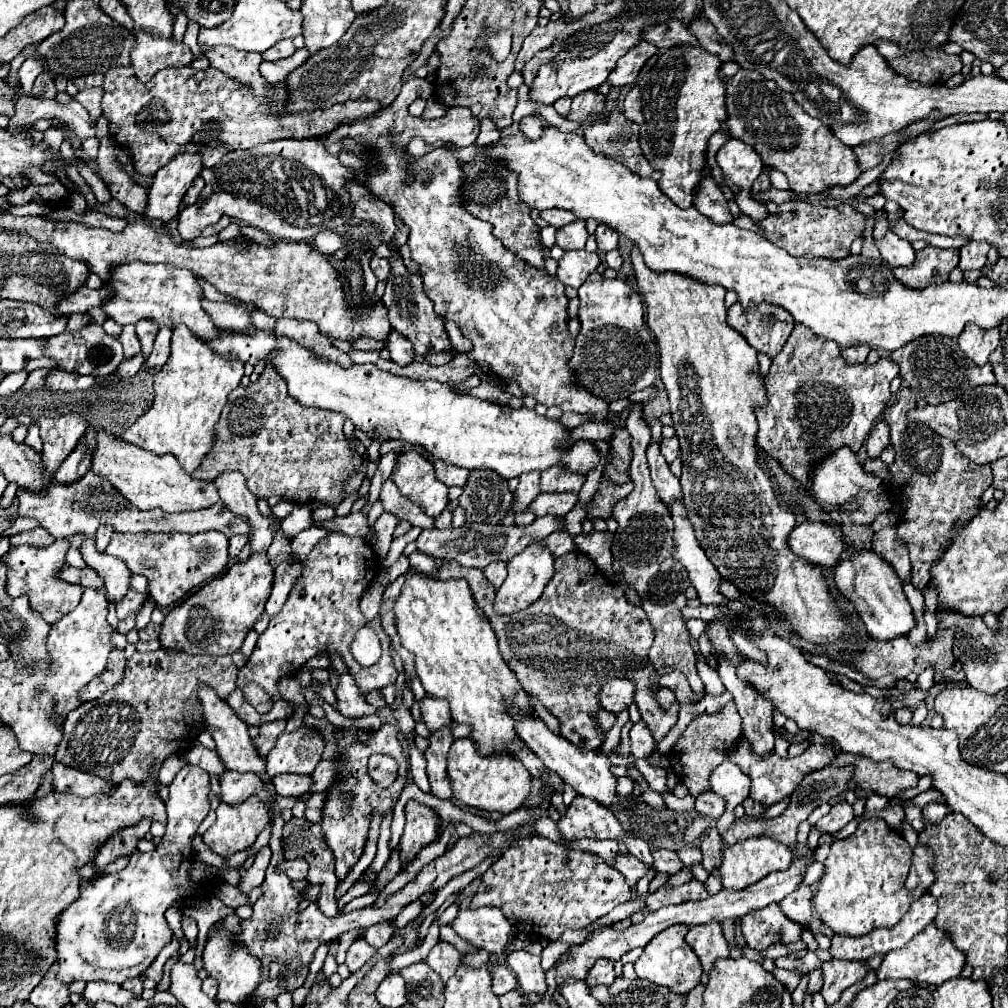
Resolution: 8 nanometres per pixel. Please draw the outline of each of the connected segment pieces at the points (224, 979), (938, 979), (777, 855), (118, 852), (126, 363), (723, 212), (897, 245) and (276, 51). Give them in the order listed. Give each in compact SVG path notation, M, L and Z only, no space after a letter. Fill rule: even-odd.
M209 932L207 946L203 950L203 968L209 972L211 978L217 980L219 992L217 1000L219 1002L233 1002L233 1004L243 1004L251 990L255 990L255 982L259 982L259 960L251 958L247 950L241 946L235 946L231 942L229 932Z
M931 924L919 936L915 936L911 942L907 942L907 946L903 946L899 950L891 950L891 954L887 954L887 958L883 958L883 962L877 970L877 978L879 980L909 978L909 980L925 982L929 986L941 986L945 980L959 976L963 966L965 966L965 952L955 948L949 932Z
M757 836L757 838L747 838L739 844L733 844L725 850L723 854L723 862L721 862L721 880L723 880L723 888L729 890L741 890L747 888L751 884L755 884L759 878L765 878L771 872L777 870L787 870L793 862L793 854L791 850L787 850L787 846L783 846L781 842L775 842L767 836Z
M143 818L141 822L121 828L113 836L109 836L95 856L95 866L99 868L99 872L103 872L103 868L111 864L115 858L133 852L137 848L137 842L149 832L149 828L151 828L151 818Z
M139 354L139 356L131 358L131 360L123 360L117 374L119 374L119 378L131 378L131 376L135 376L139 372L141 366L143 366L143 356Z
M705 170L705 176L701 180L699 192L695 196L695 208L705 214L709 220L713 220L715 224L729 224L733 220L727 200L723 196L723 192L719 190L719 186L715 184L711 170Z
M887 232L881 240L875 242L875 246L881 252L881 258L897 268L897 266L909 266L915 260L915 250L911 248L911 244L907 240L901 240L897 234Z
M283 40L283 42L277 42L271 50L263 52L263 60L267 62L275 62L275 60L281 60L281 58L289 58L295 54L295 44L293 40Z

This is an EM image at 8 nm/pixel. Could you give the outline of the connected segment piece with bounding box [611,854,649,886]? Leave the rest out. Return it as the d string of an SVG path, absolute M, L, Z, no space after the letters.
M617 854L617 858L611 862L611 866L615 870L619 870L627 878L629 886L633 886L649 870L635 856L631 856L631 854Z

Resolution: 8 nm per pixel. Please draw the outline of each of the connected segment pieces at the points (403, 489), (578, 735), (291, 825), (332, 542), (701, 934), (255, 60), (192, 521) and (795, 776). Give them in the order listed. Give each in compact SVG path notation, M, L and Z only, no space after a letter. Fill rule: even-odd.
M405 450L397 456L391 480L403 496L407 496L431 518L439 518L449 502L447 486L435 478L433 464L415 450Z
M569 552L555 558L555 578L545 586L543 596L527 610L519 610L511 616L495 614L495 590L487 586L481 570L467 570L457 566L457 562L445 562L437 576L441 580L465 578L469 582L475 602L483 608L497 634L503 660L511 666L521 686L537 696L559 720L559 734L575 746L589 750L601 748L603 738L597 732L593 714L599 710L599 688L611 678L629 678L635 682L633 702L655 742L661 742L675 726L679 702L675 700L669 708L661 708L653 694L659 682L647 652L655 634L645 610L631 606L623 588L611 584L583 552Z
M291 818L285 828L283 828L283 840L285 840L285 854L287 858L303 858L309 862L309 876L307 880L311 884L319 884L321 886L321 892L319 892L319 898L317 898L317 906L323 914L327 916L337 916L337 902L335 902L335 888L339 884L339 880L335 878L335 858L331 854L331 848L325 844L325 838L323 838L323 832L321 832L321 826L319 824L311 824L303 818Z
M331 532L329 536L325 536L313 546L307 560L303 560L301 578L297 578L295 586L291 588L289 598L281 608L281 612L275 614L269 622L269 628L263 634L259 634L253 654L249 656L247 664L239 670L237 690L231 692L225 700L231 706L231 710L237 714L237 718L241 718L249 726L259 726L263 722L273 722L273 720L289 720L295 712L295 704L281 696L277 684L283 676L293 676L295 670L305 666L307 660L311 660L317 654L329 654L329 656L339 654L345 660L349 674L355 678L355 684L359 686L359 692L363 696L367 696L371 690L381 690L383 686L395 682L397 670L393 666L393 658L389 650L391 640L381 630L379 618L367 622L359 610L359 598L367 590L369 582L375 580L377 572L379 572L377 554L363 538L351 538L341 532ZM363 626L371 626L377 632L383 648L383 656L379 658L379 662L369 668L359 666L349 650L353 642L353 634ZM249 682L257 682L273 696L275 706L269 714L265 716L257 714L257 718L251 718L253 714L251 704L241 694L241 688Z
M711 920L701 926L691 926L687 932L687 944L699 956L703 972L709 972L717 958L729 958L729 942L723 936L721 922Z
M201 46L201 52L211 62L213 68L223 70L231 78L239 78L239 82L249 82L255 94L267 94L267 82L259 74L261 56L255 52L241 52L229 46Z
M89 474L81 478L81 482L75 482L71 486L59 486L51 484L51 490L43 494L43 498L35 498L33 494L27 494L25 490L17 490L17 516L29 516L39 522L41 528L45 528L53 538L67 538L73 534L87 534L95 536L95 530L103 524L113 526L117 532L185 532L185 534L199 534L207 530L223 532L227 538L235 534L249 534L247 522L239 522L235 514L229 514L229 510L217 502L211 508L197 510L197 512L183 512L183 514L163 514L161 510L139 510L131 506L123 496L115 494L107 482L103 482L97 474Z
M743 738L743 742L739 742L739 746L735 746L735 750L731 750L731 754L727 754L727 758L729 758L731 762L735 762L735 764L751 778L753 786L751 786L749 798L755 800L755 802L759 802L759 804L763 804L763 806L771 806L771 804L783 800L785 796L791 796L793 790L799 786L799 782L803 782L805 776L809 776L811 772L817 772L817 770L825 768L825 766L831 762L833 756L835 756L835 752L833 752L831 746L811 744L811 746L809 746L801 756L797 756L797 758L787 758L787 760L783 760L783 758L779 758L777 754L771 754L769 758L759 760L759 758L755 758L755 754L751 754L749 742L747 742L745 738Z

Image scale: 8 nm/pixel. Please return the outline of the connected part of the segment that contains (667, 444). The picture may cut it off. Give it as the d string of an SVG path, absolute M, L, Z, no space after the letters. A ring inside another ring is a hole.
M665 438L661 442L661 454L665 456L667 464L671 464L679 456L679 442L677 442L677 438Z

